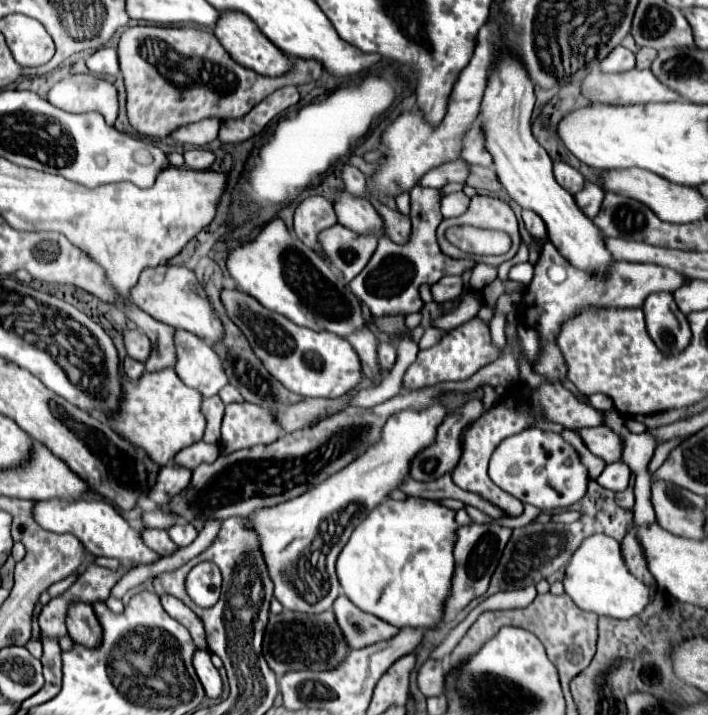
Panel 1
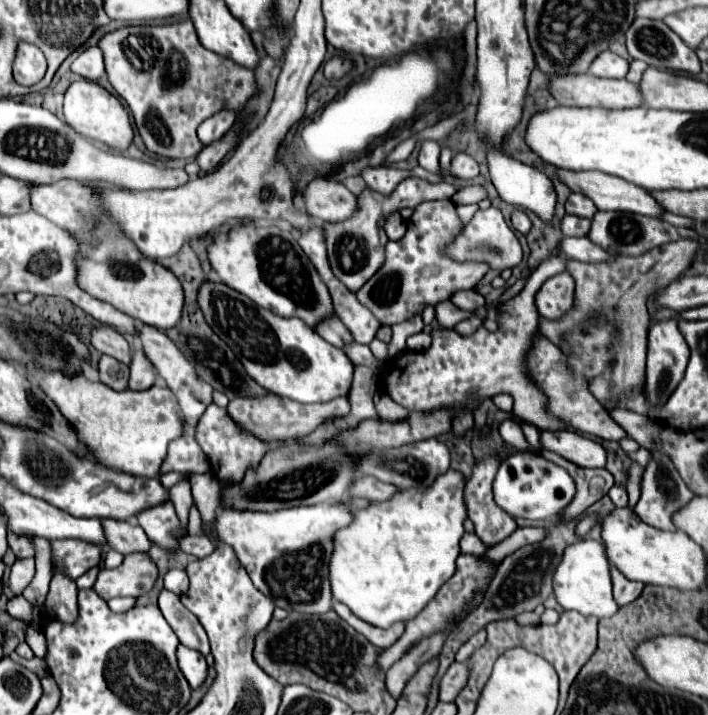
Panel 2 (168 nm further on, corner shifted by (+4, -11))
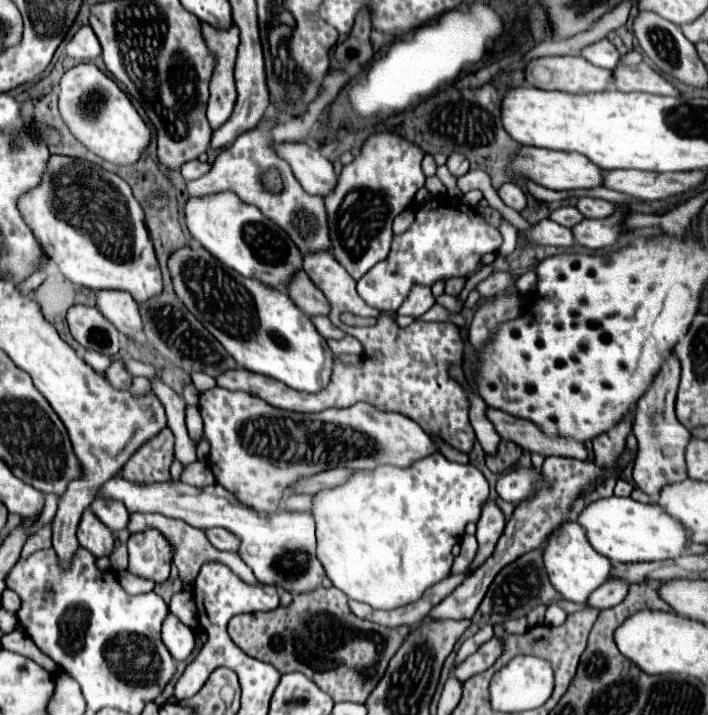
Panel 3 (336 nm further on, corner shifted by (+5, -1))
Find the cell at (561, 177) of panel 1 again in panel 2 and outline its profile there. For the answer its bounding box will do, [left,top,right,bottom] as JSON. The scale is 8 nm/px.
[566,193,598,219]

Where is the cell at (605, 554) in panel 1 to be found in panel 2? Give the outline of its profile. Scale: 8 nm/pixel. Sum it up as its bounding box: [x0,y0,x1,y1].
[554,539,618,617]

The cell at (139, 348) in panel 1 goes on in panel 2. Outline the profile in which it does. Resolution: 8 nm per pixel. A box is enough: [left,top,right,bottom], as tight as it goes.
[90,325,130,365]

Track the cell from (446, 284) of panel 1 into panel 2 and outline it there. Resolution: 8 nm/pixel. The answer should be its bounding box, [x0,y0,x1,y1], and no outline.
[450,289,486,311]

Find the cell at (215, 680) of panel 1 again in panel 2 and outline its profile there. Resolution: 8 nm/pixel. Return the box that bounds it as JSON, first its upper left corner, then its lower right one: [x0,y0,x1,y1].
[176,645,206,689]

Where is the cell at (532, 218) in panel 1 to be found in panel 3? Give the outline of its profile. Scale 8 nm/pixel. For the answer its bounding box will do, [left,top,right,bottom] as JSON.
[499,183,527,211]

